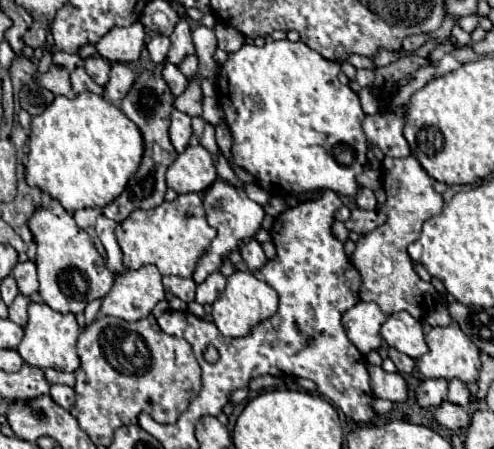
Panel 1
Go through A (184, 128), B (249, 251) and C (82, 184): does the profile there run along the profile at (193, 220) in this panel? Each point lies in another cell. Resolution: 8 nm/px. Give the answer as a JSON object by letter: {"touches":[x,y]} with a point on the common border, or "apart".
{"A":"apart","B":"apart","C":"apart"}

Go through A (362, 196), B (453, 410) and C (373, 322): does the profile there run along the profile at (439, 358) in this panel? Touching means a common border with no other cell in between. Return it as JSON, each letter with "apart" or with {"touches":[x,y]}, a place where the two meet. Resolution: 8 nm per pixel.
{"A":"apart","B":"apart","C":"apart"}

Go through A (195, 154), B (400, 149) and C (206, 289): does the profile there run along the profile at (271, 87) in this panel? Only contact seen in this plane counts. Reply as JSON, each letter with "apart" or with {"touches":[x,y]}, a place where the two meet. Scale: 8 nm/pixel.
{"A":"apart","B":{"touches":[364,132]},"C":"apart"}

